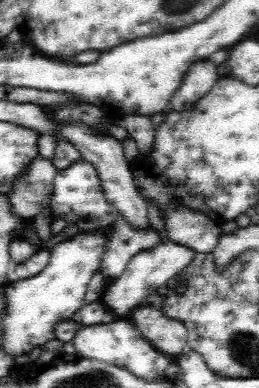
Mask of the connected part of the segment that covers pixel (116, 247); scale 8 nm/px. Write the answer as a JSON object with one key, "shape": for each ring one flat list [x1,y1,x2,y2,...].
{"shape":[[78,160,72,166,58,170,52,186,50,211,55,218,62,218,67,223,76,224,81,232,105,229,105,253,101,259,100,272,106,281,118,278,135,254,150,250,160,242,159,233,155,229,149,226,147,229,137,231,127,222,124,215,107,201,103,187,100,186,100,179,90,163]]}

